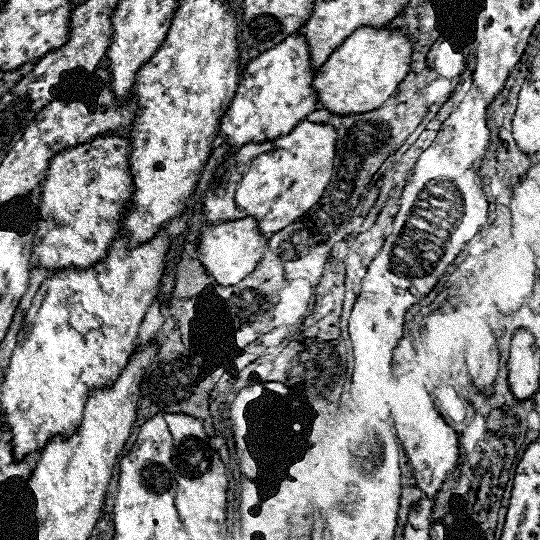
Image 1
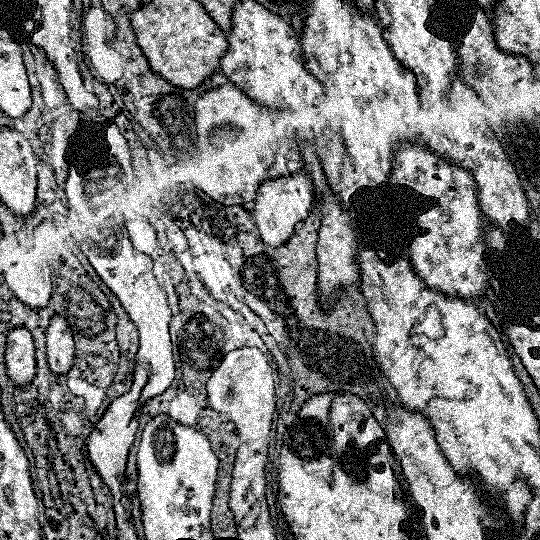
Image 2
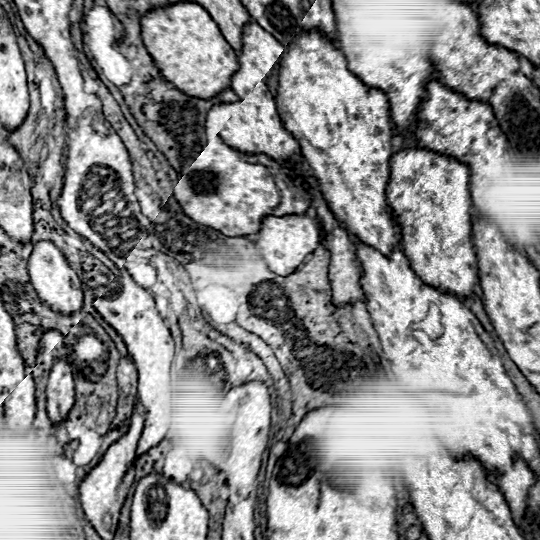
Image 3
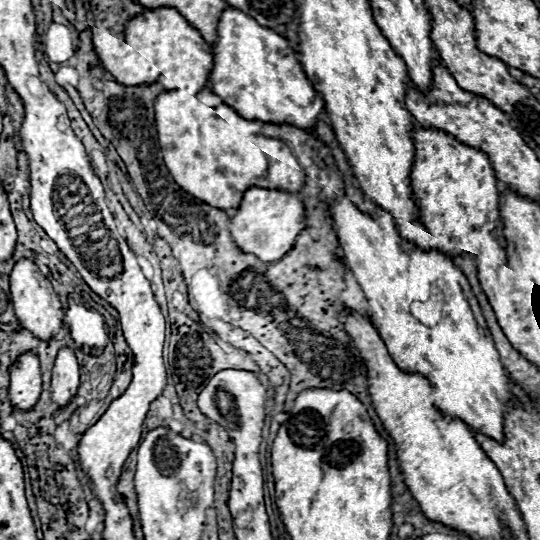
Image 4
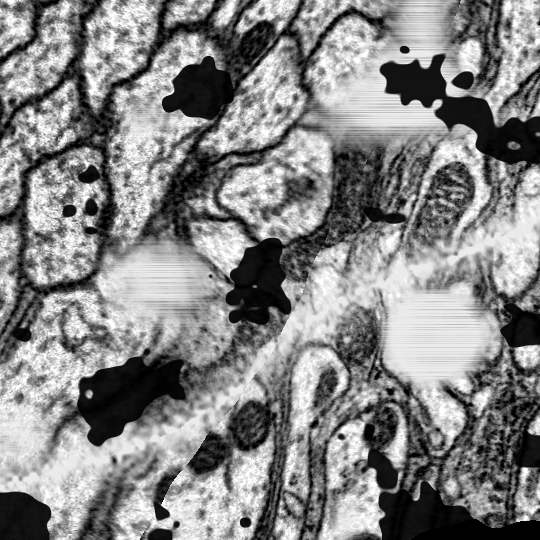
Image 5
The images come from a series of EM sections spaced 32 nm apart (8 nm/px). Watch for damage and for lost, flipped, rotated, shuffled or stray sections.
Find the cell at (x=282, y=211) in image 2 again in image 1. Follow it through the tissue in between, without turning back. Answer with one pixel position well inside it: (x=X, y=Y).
(x=232, y=249)

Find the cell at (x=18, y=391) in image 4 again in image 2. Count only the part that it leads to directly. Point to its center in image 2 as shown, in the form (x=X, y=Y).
(x=19, y=356)

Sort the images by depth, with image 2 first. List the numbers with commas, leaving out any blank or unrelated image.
2, 3, 5, 1, 4

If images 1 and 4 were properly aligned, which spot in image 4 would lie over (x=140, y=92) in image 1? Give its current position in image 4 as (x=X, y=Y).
(x=405, y=88)

